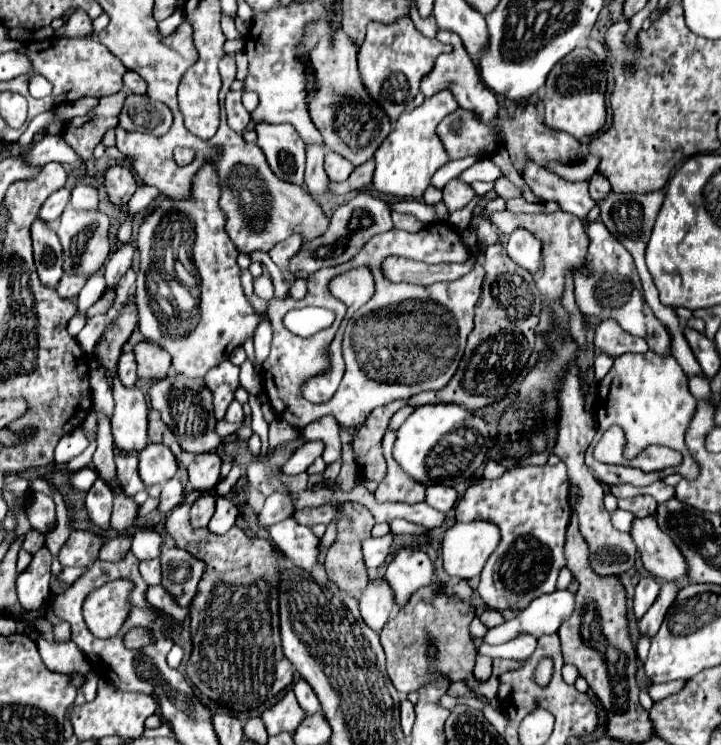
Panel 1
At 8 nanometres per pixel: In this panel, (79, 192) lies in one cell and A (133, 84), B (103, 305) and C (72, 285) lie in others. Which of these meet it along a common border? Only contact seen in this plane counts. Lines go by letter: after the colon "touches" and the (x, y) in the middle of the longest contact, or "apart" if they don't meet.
A: apart
B: apart
C: apart

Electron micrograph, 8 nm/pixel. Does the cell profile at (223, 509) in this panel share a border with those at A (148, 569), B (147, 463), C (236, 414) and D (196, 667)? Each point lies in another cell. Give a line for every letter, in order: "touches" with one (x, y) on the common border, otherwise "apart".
A: apart
B: apart
C: apart
D: touches (222, 534)

